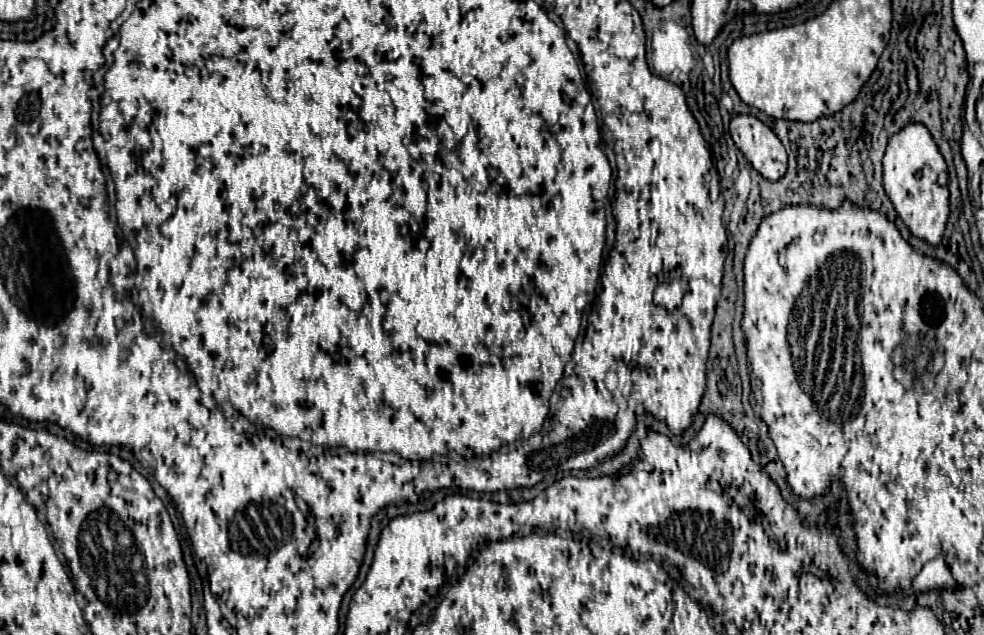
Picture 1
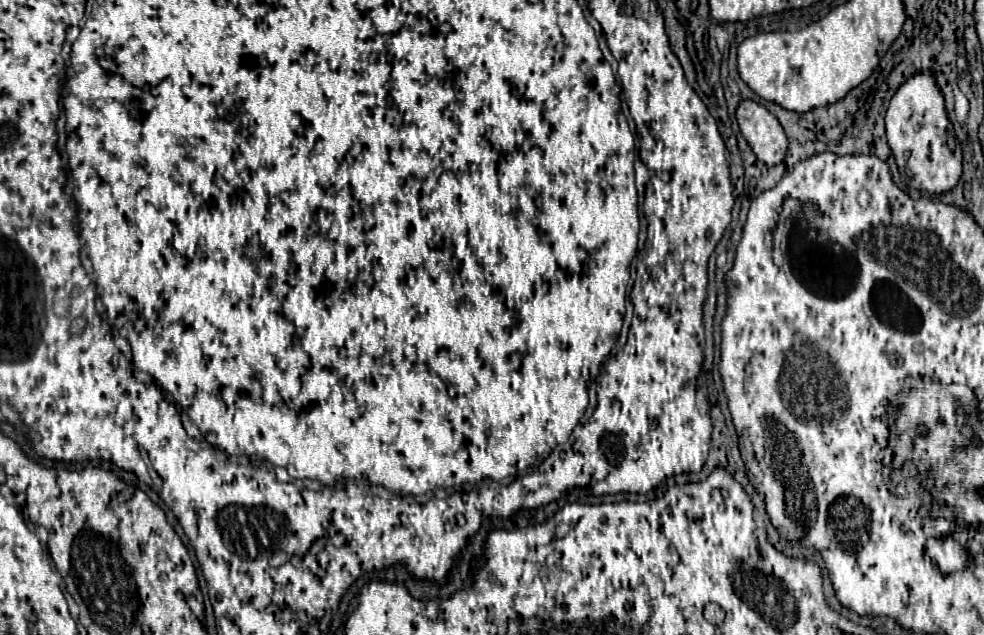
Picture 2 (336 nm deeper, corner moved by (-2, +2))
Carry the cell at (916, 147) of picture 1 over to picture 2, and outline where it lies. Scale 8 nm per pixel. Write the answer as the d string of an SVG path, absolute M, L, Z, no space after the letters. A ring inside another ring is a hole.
M934 74L908 78L894 94L886 112L886 138L898 166L910 166L922 192L946 194L962 176L962 150L948 148L950 122L944 112L944 98L934 82Z

